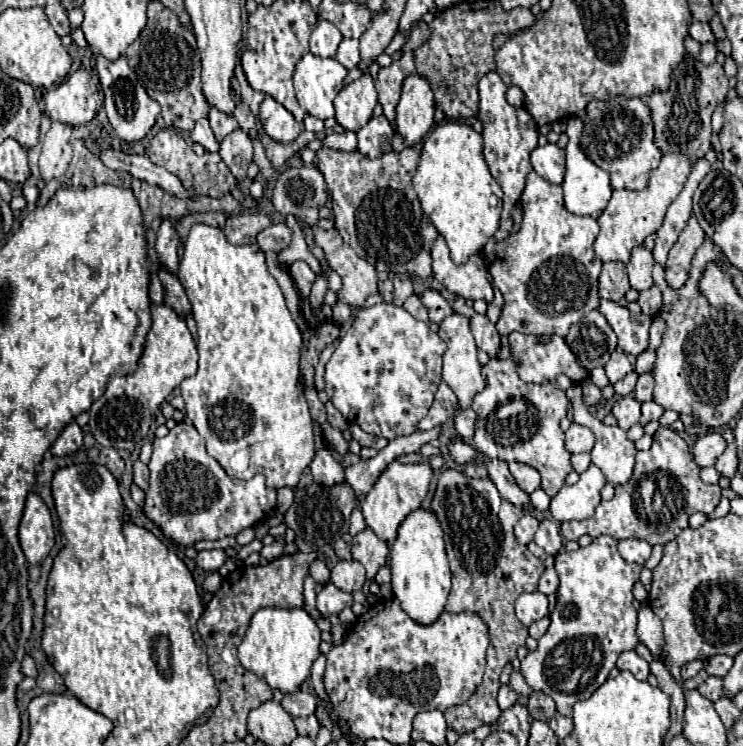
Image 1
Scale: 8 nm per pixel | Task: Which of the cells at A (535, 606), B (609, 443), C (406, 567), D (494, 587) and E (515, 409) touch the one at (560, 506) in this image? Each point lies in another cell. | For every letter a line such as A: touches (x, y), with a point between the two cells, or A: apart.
A: apart
B: touches (600, 471)
C: apart
D: apart
E: touches (558, 491)

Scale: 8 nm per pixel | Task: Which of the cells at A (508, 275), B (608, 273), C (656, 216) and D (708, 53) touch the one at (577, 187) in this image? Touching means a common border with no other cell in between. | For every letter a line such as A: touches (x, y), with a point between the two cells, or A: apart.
A: touches (570, 211)
B: apart
C: touches (606, 204)
D: apart

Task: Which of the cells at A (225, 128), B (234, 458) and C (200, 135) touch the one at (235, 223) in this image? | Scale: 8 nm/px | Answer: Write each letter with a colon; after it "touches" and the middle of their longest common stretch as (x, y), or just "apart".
A: apart
B: touches (232, 242)
C: apart

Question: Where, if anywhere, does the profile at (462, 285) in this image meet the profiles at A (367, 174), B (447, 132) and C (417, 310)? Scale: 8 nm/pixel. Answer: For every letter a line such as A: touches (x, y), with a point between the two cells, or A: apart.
A: touches (431, 256)
B: touches (450, 254)
C: apart

